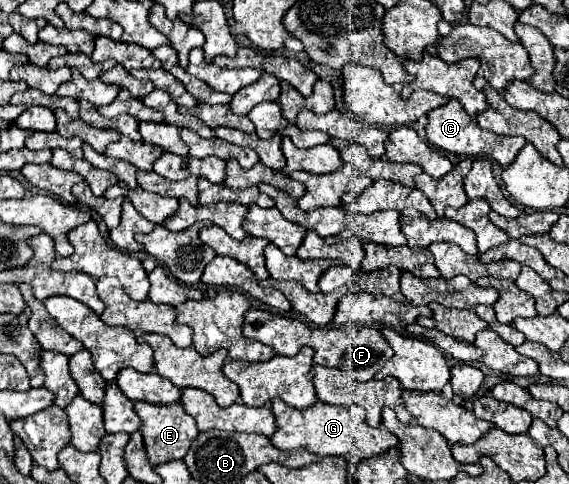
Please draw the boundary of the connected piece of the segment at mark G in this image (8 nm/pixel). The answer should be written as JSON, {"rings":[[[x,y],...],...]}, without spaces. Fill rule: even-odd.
{"rings":[[[274,399],[270,409],[276,415],[276,433],[272,435],[272,443],[282,451],[294,451],[300,447],[306,447],[312,453],[318,453],[322,457],[326,455],[354,455],[358,459],[372,459],[378,457],[394,447],[398,447],[398,437],[394,437],[384,427],[370,427],[366,425],[366,413],[362,407],[356,405],[328,405],[318,401],[314,407],[298,411],[290,405],[286,405],[282,399]]]}

